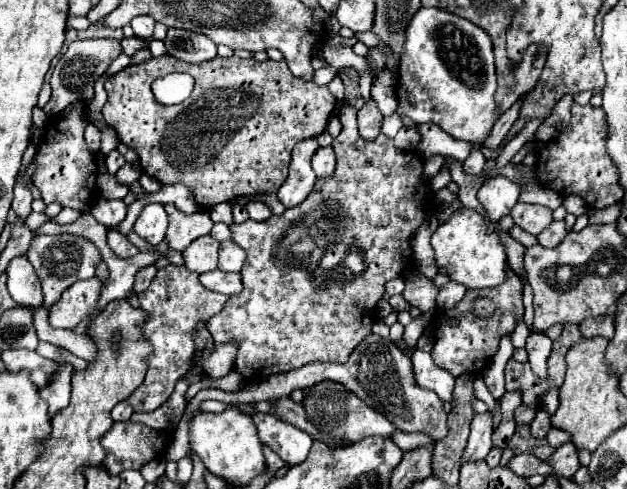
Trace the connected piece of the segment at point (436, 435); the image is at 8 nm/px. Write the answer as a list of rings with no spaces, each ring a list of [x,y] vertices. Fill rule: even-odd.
[[[370,334],[366,340],[362,340],[362,344],[358,344],[358,348],[354,348],[354,352],[350,354],[346,364],[312,362],[312,364],[306,364],[294,372],[270,376],[262,382],[248,384],[246,388],[242,388],[238,392],[224,392],[218,388],[202,388],[194,396],[194,400],[188,402],[186,412],[198,410],[200,402],[208,400],[208,398],[218,398],[224,404],[248,404],[248,402],[260,402],[260,400],[270,400],[270,398],[282,398],[282,396],[290,396],[290,392],[296,388],[302,388],[302,390],[310,388],[310,384],[322,382],[324,378],[340,380],[348,390],[352,390],[358,398],[362,398],[376,412],[382,412],[382,416],[386,416],[402,432],[424,432],[436,442],[448,434],[446,412],[440,404],[438,394],[432,390],[420,388],[414,380],[412,360],[406,358],[406,354],[392,340],[380,338],[376,334]]]

